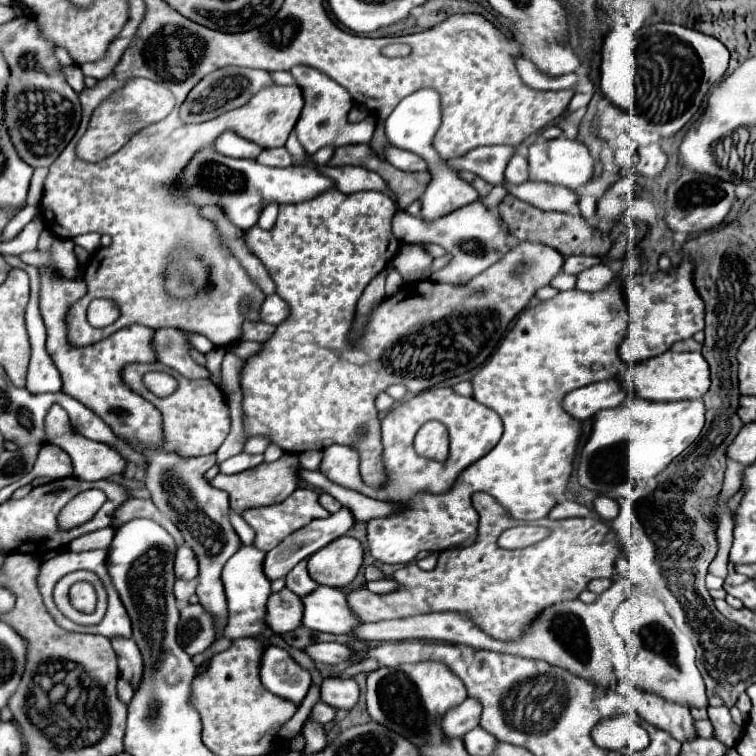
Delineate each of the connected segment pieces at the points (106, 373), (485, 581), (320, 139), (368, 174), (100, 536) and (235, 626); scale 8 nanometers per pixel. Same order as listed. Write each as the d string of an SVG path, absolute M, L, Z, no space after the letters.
M40 268L40 274L42 274L40 312L48 332L46 350L62 376L64 382L62 390L72 398L80 400L84 406L88 406L114 430L116 436L128 440L132 446L138 446L138 442L158 444L162 432L160 412L150 402L128 390L128 386L124 386L120 378L120 370L122 366L126 366L126 362L154 362L152 328L142 324L130 324L104 340L78 348L68 340L66 316L70 306L78 302L78 296L86 294L86 284L82 280L62 280L48 268Z
M476 492L472 502L480 514L480 534L476 544L440 552L438 564L430 572L420 570L416 564L398 568L392 574L392 580L396 580L400 588L394 592L374 594L366 586L350 590L348 604L362 622L462 610L486 634L500 640L512 640L524 634L528 622L532 622L532 618L544 610L544 606L578 598L578 594L594 578L612 578L616 560L620 556L620 546L616 546L616 534L612 534L612 528L602 520L542 518L534 524L548 528L548 538L520 550L504 550L498 546L498 536L509 528L510 520L513 526L508 510L484 492Z
M294 66L290 74L298 80L304 96L304 108L300 114L300 144L308 154L314 154L326 144L332 146L346 146L348 144L369 143L376 128L376 118L370 116L361 122L348 122L348 112L354 106L352 96L346 88L342 88L338 82L334 82L330 76L322 74L320 70L314 70L310 66Z
M316 166L322 174L330 176L340 192L362 192L362 190L378 190L382 194L388 194L396 202L396 194L388 188L388 184L372 170L360 168L360 166L344 166L344 168L332 168L332 166Z
M104 528L104 530L98 530L98 532L90 532L86 536L80 536L80 538L72 540L68 544L68 548L70 550L76 550L76 552L82 550L80 546L98 546L98 548L104 548L106 550L110 546L112 538L114 538L114 532L116 532L114 528Z
M242 546L224 566L222 570L222 582L226 588L226 598L228 598L228 626L224 630L224 638L236 640L236 638L256 638L264 632L266 628L266 602L268 596L272 594L270 590L270 580L264 578L262 572L262 562L264 562L264 552L258 550L256 546Z

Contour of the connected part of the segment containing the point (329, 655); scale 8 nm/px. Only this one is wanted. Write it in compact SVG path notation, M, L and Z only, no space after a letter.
M320 642L320 644L310 644L306 648L306 654L314 660L314 662L324 662L324 664L340 664L350 660L350 656L354 654L348 646L338 644L338 642Z

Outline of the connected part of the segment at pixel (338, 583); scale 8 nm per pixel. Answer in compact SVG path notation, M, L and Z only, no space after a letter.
M342 536L308 558L308 572L318 584L342 588L354 580L362 560L364 552L360 542Z

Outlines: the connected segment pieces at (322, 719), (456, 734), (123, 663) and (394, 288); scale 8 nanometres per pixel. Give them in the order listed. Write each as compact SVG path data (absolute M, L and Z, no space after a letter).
M320 700L320 702L312 708L312 714L310 714L310 716L312 716L316 722L320 722L320 724L328 724L328 722L332 722L332 720L334 720L336 712L338 712L336 708L332 710L332 706L328 706L326 702L322 702L322 700Z
M466 698L462 704L458 704L456 708L448 710L442 716L440 726L446 738L460 738L468 730L476 728L478 722L480 722L480 702L476 702L474 698Z
M112 638L110 642L114 646L114 652L118 654L118 666L122 676L128 678L132 686L138 686L142 672L142 658L136 642L132 642L132 638Z
M388 268L388 272L386 272L386 296L396 294L402 286L404 286L404 280L402 280L402 276L398 274L398 270Z

